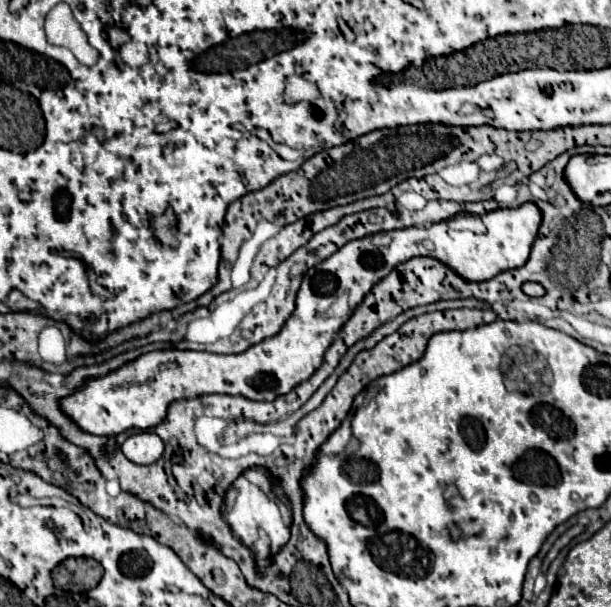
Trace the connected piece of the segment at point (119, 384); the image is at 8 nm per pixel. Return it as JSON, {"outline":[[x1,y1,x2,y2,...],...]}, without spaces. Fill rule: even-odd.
{"outline":[[524,203,516,209,496,209,486,215,470,215,470,213,462,213,462,215,480,219,484,225,484,231,482,233,452,231,446,225,446,221,440,221,440,223,432,223,430,227,406,227,398,231,388,231,388,239,390,239,388,245,376,245,372,237,348,241,342,249,338,249,328,259,324,259,320,265,314,265,304,273,302,285,296,295,296,309,286,319,282,329,274,337,268,337,248,347,244,353,216,355,216,353,206,353,206,351,182,351,182,349,162,349,162,351,144,353,138,359,118,367,116,371,110,371,102,377,86,379,82,389,74,391,68,397,62,397,58,405,62,413,66,413,82,431,92,433,92,435,114,437,132,427,144,431,144,429,158,425,158,421,166,417,166,405,170,405,170,401,176,401,176,399,190,399,190,397,200,397,208,393,226,393,226,395,244,395,254,401,272,401,274,397,294,389,294,385,306,381,314,373,314,369,318,369,318,365,322,363,322,353,326,351,326,345,330,345,330,341,334,339,334,333,338,333,338,329,348,321,350,313,362,301,362,297,382,277,386,277,398,263,424,255,424,257,432,257,444,263,454,273,458,273,458,277,462,277,464,281,484,281,508,269,522,267,528,261,530,247,538,235,538,227,542,221,540,209,534,203],[344,293,346,293,346,317,338,317,334,313,334,303]]}

